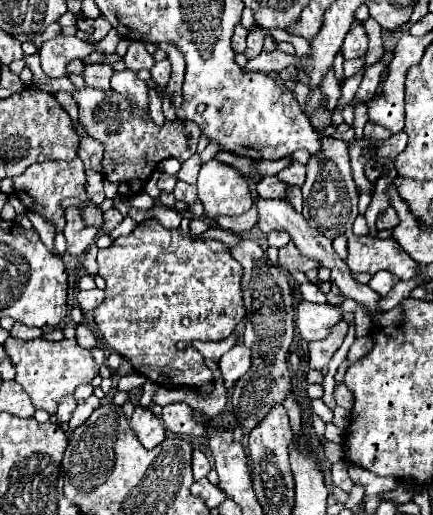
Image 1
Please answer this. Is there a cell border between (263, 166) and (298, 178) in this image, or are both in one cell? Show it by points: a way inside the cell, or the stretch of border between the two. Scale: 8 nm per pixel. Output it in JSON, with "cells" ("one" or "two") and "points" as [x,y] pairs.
{"cells":"two","points":[[277,176],[279,172],[282,172],[284,169],[287,169],[289,166],[291,166],[291,164],[294,161]]}

